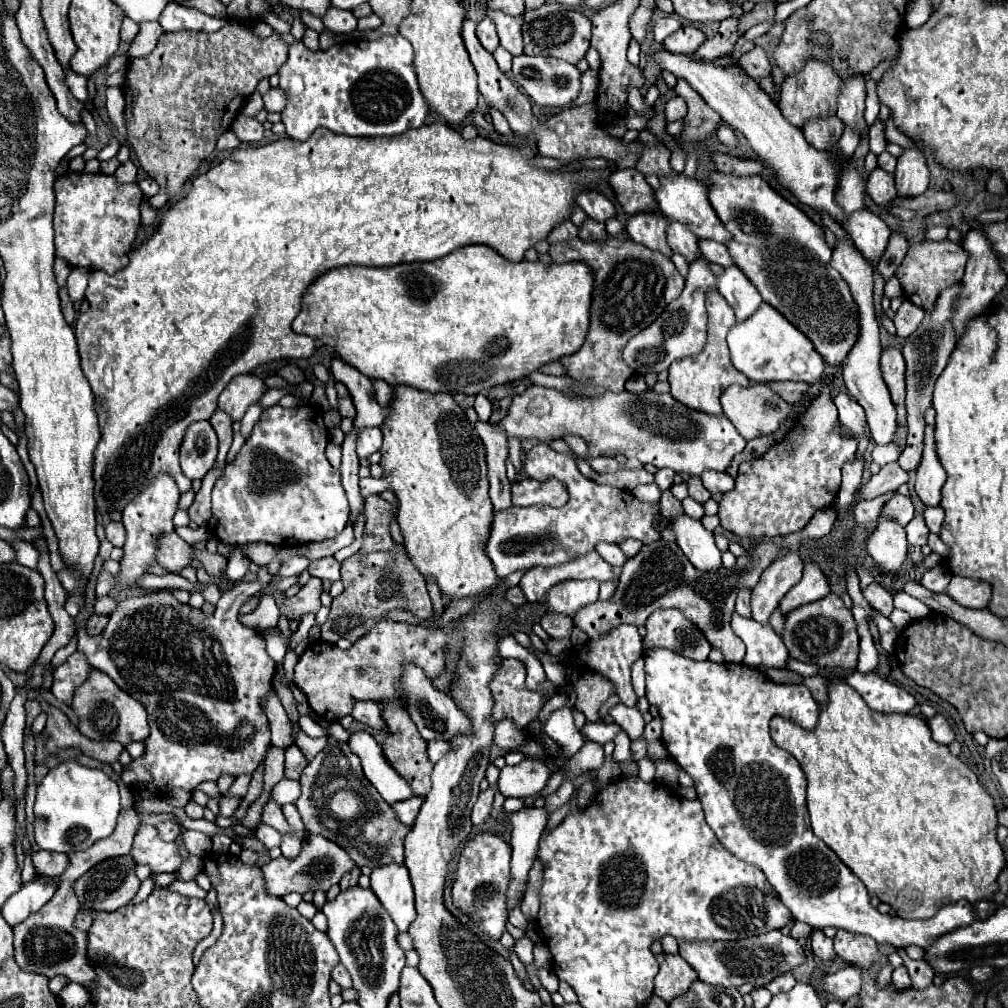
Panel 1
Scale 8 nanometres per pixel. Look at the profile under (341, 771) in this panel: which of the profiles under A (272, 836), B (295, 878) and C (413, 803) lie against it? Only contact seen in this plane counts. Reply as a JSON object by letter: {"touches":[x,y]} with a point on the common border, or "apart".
{"A":"apart","B":{"touches":[336,843]},"C":{"touches":[397,817]}}

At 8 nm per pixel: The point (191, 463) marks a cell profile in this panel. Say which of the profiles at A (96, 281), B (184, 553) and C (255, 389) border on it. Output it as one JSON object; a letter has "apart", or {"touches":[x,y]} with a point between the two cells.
{"A":{"touches":[180,446]},"B":"apart","C":"apart"}

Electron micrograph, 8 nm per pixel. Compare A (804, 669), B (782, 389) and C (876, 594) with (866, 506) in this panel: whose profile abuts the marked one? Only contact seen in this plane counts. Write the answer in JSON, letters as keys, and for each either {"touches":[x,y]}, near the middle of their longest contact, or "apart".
{"A":"apart","B":"apart","C":"apart"}

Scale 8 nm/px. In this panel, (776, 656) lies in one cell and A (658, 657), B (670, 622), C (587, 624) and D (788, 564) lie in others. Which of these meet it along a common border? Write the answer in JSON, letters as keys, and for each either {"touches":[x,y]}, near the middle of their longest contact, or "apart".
{"A":{"touches":[748,666]},"B":"apart","C":{"touches":[737,636]},"D":{"touches":[758,621]}}

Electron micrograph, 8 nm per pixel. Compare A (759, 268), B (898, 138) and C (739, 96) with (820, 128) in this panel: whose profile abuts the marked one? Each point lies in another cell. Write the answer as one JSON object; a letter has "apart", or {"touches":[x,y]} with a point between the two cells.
{"A":"apart","B":"apart","C":{"touches":[810,143]}}

